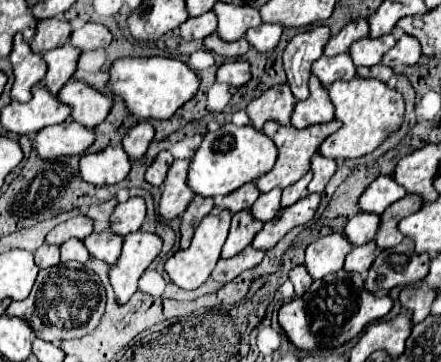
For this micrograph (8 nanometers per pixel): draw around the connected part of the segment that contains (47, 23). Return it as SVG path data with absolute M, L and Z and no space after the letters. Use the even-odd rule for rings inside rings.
M56 18L40 20L36 26L36 34L30 42L30 48L36 54L44 54L48 50L64 46L70 34L72 34L72 26L66 20L56 20Z

